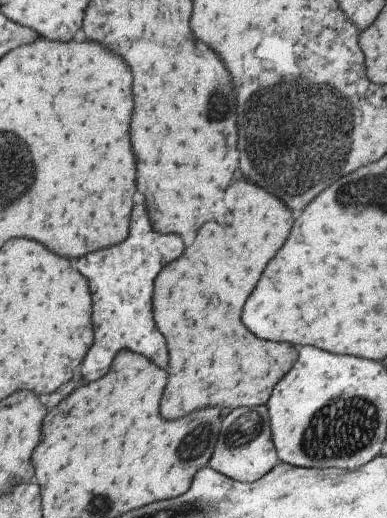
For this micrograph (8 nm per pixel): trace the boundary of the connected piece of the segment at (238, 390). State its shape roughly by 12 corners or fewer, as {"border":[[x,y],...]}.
{"border":[[249,180],[163,268],[163,414],[265,404],[298,348],[239,320],[293,216]]}

